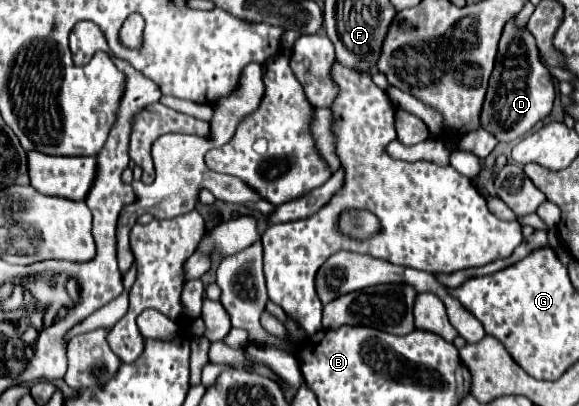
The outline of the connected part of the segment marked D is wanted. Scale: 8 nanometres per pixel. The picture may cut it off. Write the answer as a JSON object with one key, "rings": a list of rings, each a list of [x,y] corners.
{"rings":[[[515,17],[503,27],[499,39],[499,51],[493,75],[489,79],[489,91],[483,103],[481,125],[485,131],[493,133],[499,141],[513,141],[533,129],[535,123],[545,119],[553,107],[555,87],[551,81],[551,73],[539,59],[539,49],[533,33],[527,27],[519,27]]]}

